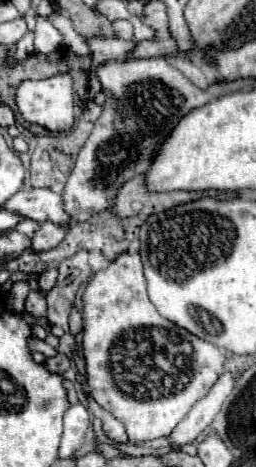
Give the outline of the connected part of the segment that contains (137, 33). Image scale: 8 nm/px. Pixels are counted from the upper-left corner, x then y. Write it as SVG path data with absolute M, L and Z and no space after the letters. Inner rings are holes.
M131 16L131 23L134 27L134 41L153 38L154 31L144 24L139 16Z

